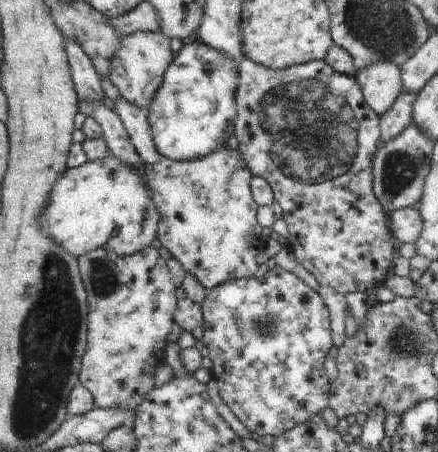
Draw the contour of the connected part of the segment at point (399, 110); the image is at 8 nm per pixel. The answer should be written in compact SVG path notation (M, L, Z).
M403 90L394 106L381 116L381 142L379 146L396 138L415 122L413 114L416 101L417 94L415 92Z

